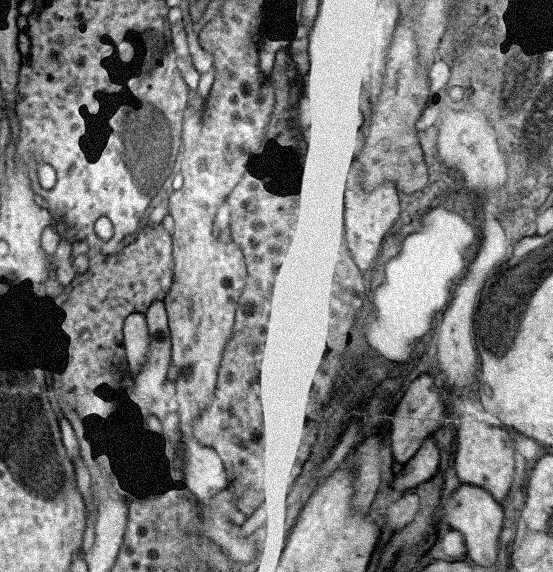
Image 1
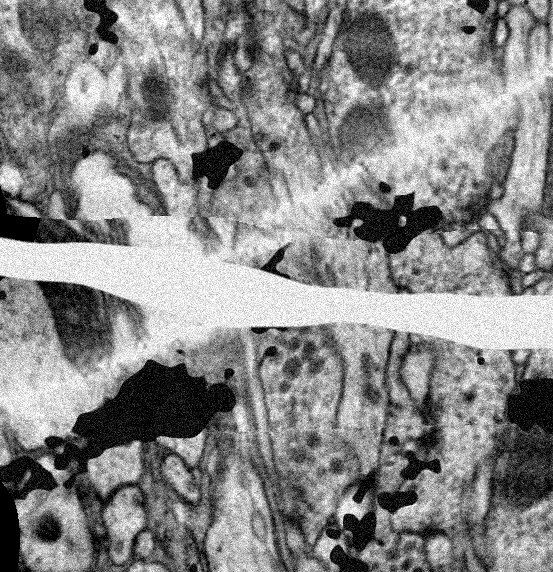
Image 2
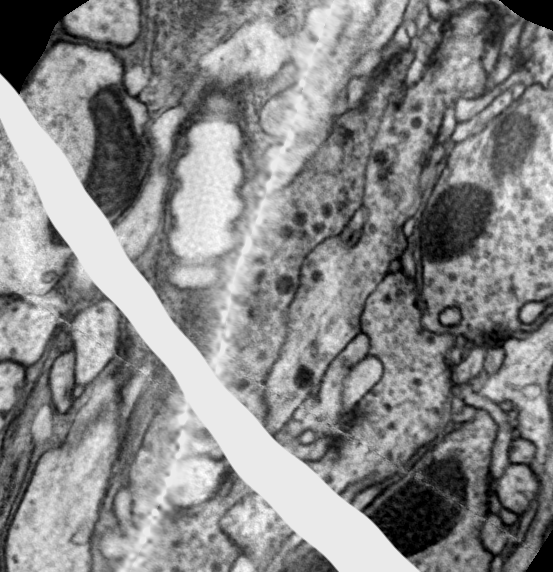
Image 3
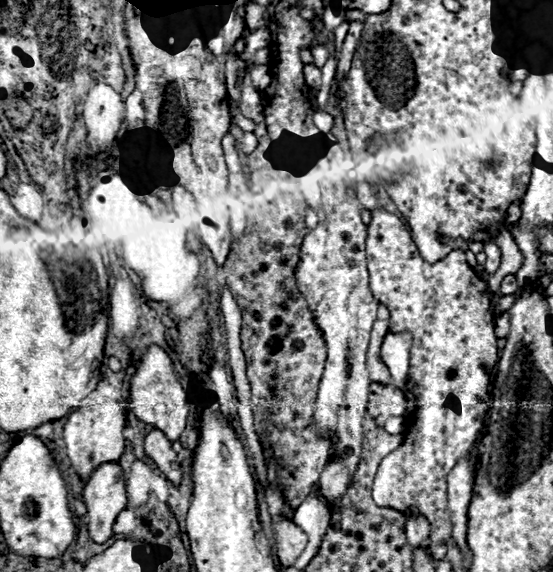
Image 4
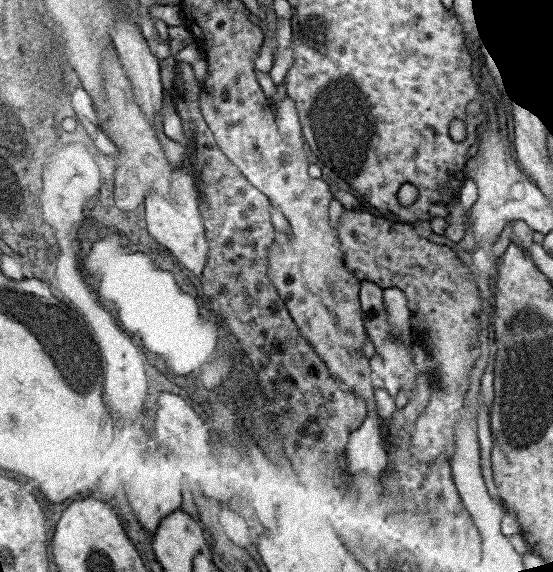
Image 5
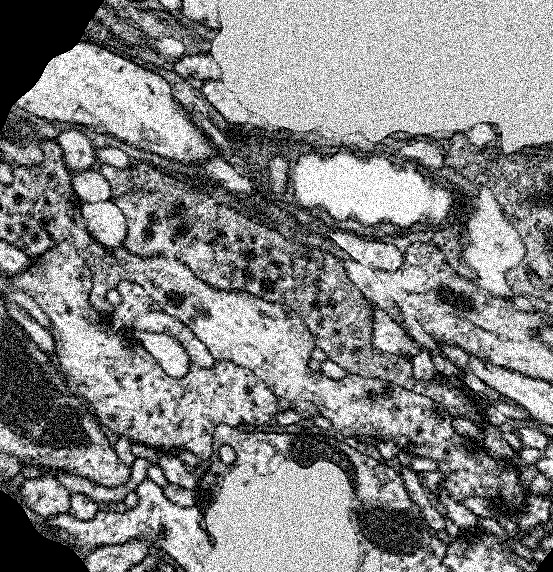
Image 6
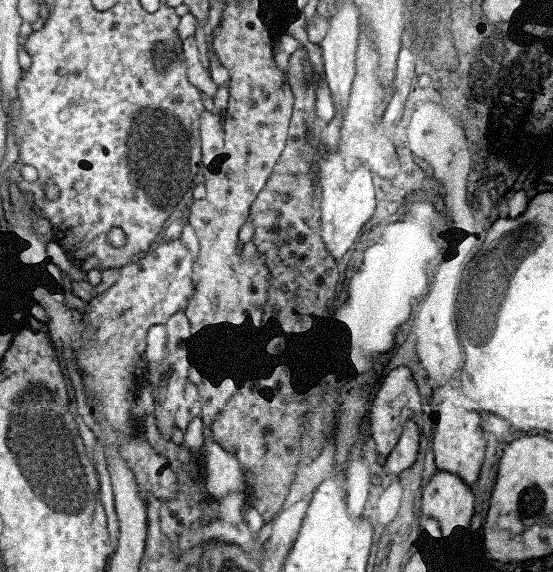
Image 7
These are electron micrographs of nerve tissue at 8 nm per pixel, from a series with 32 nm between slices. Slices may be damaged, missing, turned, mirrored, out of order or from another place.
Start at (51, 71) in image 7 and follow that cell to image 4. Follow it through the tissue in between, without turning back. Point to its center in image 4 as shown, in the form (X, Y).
(420, 75)

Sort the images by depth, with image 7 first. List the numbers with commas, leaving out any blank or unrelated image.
7, 5, 1, 3, 6, 2, 4

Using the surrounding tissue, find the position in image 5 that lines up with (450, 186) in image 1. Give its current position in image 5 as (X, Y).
(96, 214)

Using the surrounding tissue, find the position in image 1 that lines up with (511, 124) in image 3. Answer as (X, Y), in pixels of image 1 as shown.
(159, 41)

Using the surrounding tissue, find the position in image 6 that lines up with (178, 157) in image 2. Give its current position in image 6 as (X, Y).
(391, 279)

